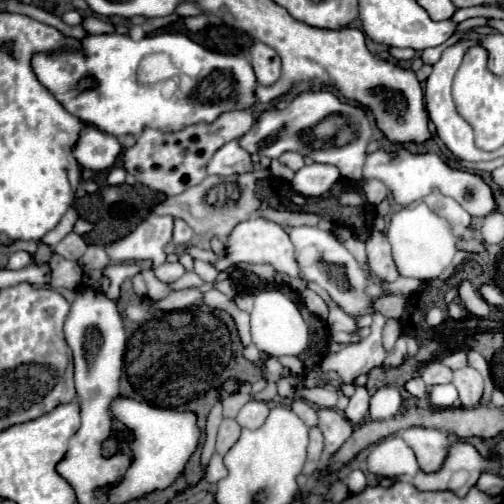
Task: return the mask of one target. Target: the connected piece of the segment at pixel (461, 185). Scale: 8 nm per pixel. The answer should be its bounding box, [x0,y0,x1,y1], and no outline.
[364,148,496,216]

